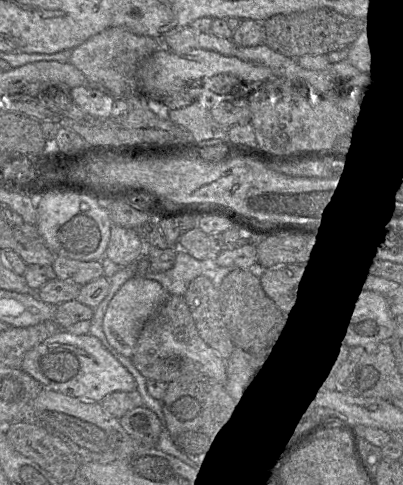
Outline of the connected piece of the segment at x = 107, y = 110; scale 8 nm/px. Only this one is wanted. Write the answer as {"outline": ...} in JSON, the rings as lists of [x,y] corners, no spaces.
{"outline":[[[88,86],[73,87],[69,93],[74,103],[88,116],[111,118],[115,99],[110,94]]]}

